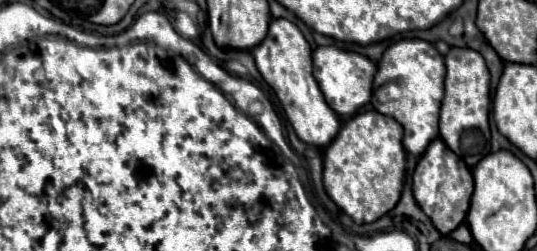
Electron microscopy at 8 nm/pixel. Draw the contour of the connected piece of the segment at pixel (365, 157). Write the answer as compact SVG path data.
M365 111L353 115L327 145L323 159L325 189L355 223L373 223L397 205L405 175L405 149L401 139L403 127L393 117Z

